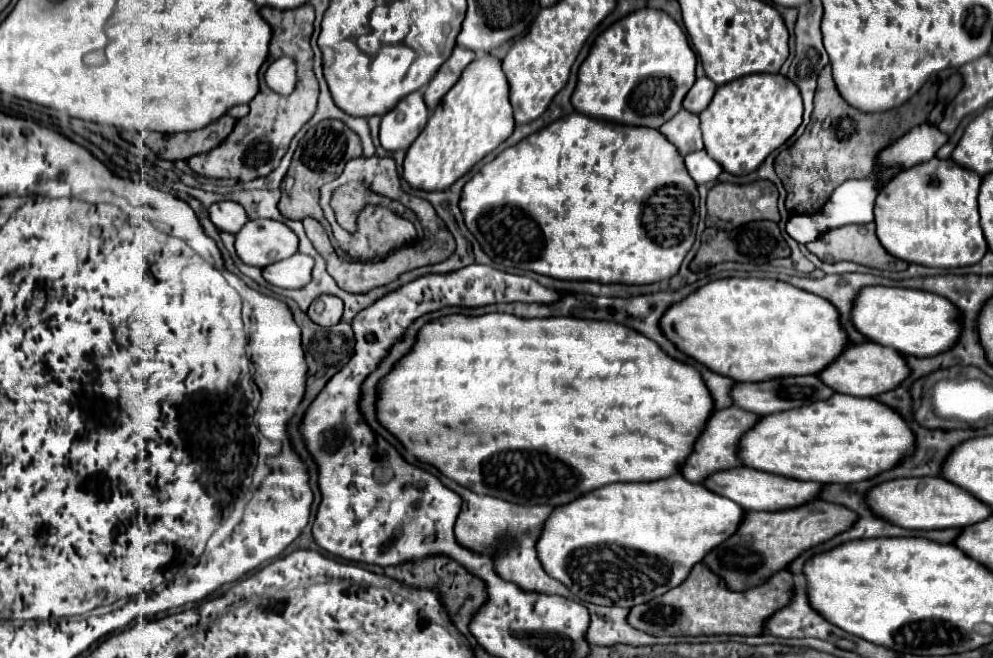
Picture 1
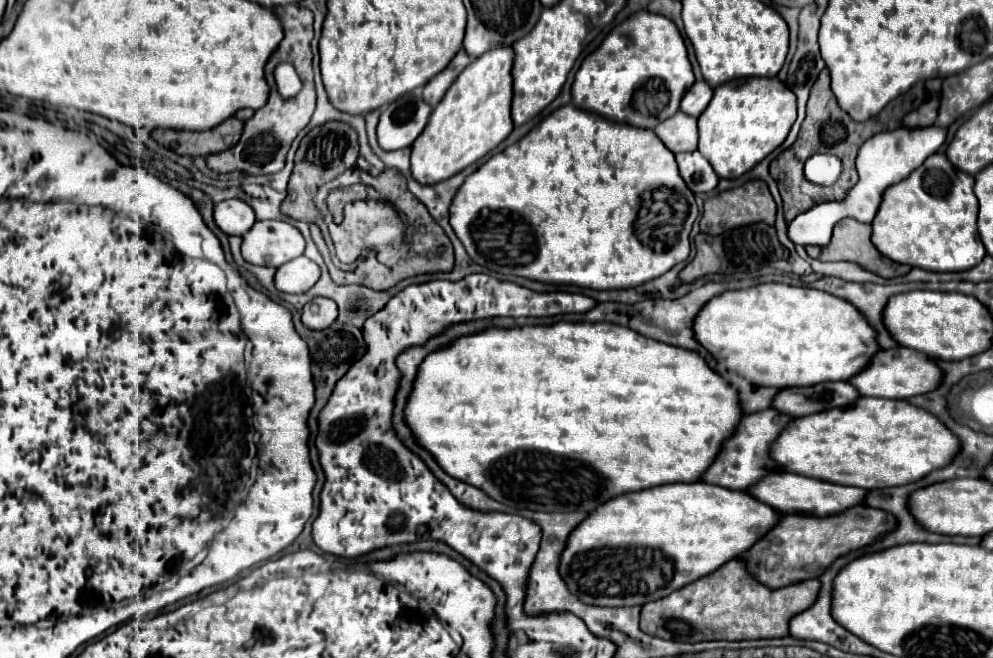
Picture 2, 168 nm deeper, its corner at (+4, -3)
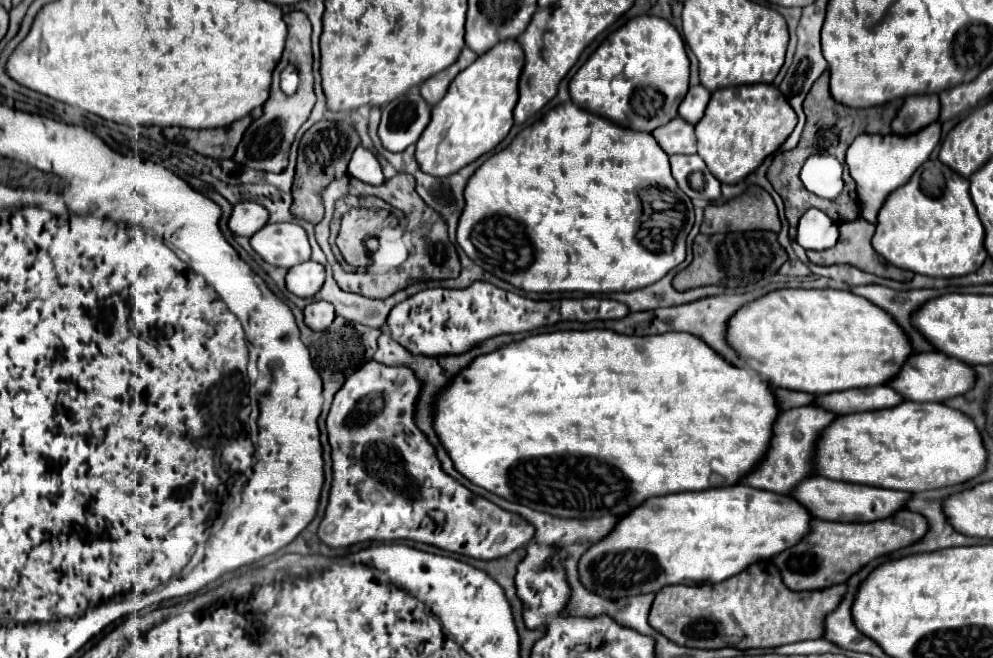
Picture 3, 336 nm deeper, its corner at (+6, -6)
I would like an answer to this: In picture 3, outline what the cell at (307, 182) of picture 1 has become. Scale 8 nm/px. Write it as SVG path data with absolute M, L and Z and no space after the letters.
M322 120L314 124L304 138L300 140L298 148L298 162L296 162L296 176L294 176L294 186L292 186L292 208L290 212L296 218L304 218L310 224L318 224L324 216L324 206L320 202L320 192L334 180L342 178L346 174L348 160L356 146L360 144L358 132L348 124L348 122L328 122Z

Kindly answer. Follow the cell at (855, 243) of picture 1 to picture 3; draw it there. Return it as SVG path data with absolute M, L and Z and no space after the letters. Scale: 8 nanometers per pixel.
M856 218L852 222L842 222L838 226L840 230L840 238L838 238L838 244L828 248L828 250L822 250L822 252L816 252L816 250L808 250L808 258L810 262L814 264L820 264L820 266L832 266L832 264L850 264L850 266L856 266L864 272L870 272L870 274L876 274L876 276L882 276L882 278L892 278L892 280L900 280L900 282L908 282L912 280L912 272L904 272L902 268L896 268L892 266L890 262L886 262L880 254L876 254L876 250L872 248L870 244L870 238L874 236L874 224L866 222L864 218Z

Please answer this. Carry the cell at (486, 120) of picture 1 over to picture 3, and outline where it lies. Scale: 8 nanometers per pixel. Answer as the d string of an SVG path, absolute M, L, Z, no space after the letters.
M516 40L500 42L500 46L494 46L492 50L488 50L488 54L478 56L474 64L470 64L454 78L446 96L432 108L432 122L428 124L428 130L424 130L424 134L416 142L416 162L422 172L438 178L454 174L466 164L474 162L478 156L496 148L508 136L512 128L512 110L518 100L518 78L522 66L524 66L524 52L520 44Z

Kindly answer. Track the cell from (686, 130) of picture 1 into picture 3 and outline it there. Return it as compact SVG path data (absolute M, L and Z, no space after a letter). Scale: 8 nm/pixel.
M676 116L666 126L660 126L652 132L660 148L672 156L672 154L696 154L696 134L694 126L684 122L680 116Z

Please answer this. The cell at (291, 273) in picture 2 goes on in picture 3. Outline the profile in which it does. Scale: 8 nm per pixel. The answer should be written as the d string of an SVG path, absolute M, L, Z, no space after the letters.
M308 260L288 270L286 288L300 298L310 298L320 290L320 286L324 284L324 278L326 278L324 266Z

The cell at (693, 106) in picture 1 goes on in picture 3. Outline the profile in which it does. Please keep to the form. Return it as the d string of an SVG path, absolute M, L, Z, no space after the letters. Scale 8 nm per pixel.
M702 84L692 86L692 88L688 90L688 94L686 94L686 98L682 100L682 104L680 104L680 108L678 108L678 114L680 114L686 122L696 124L696 122L702 118L708 102L710 102L710 92L708 92Z

